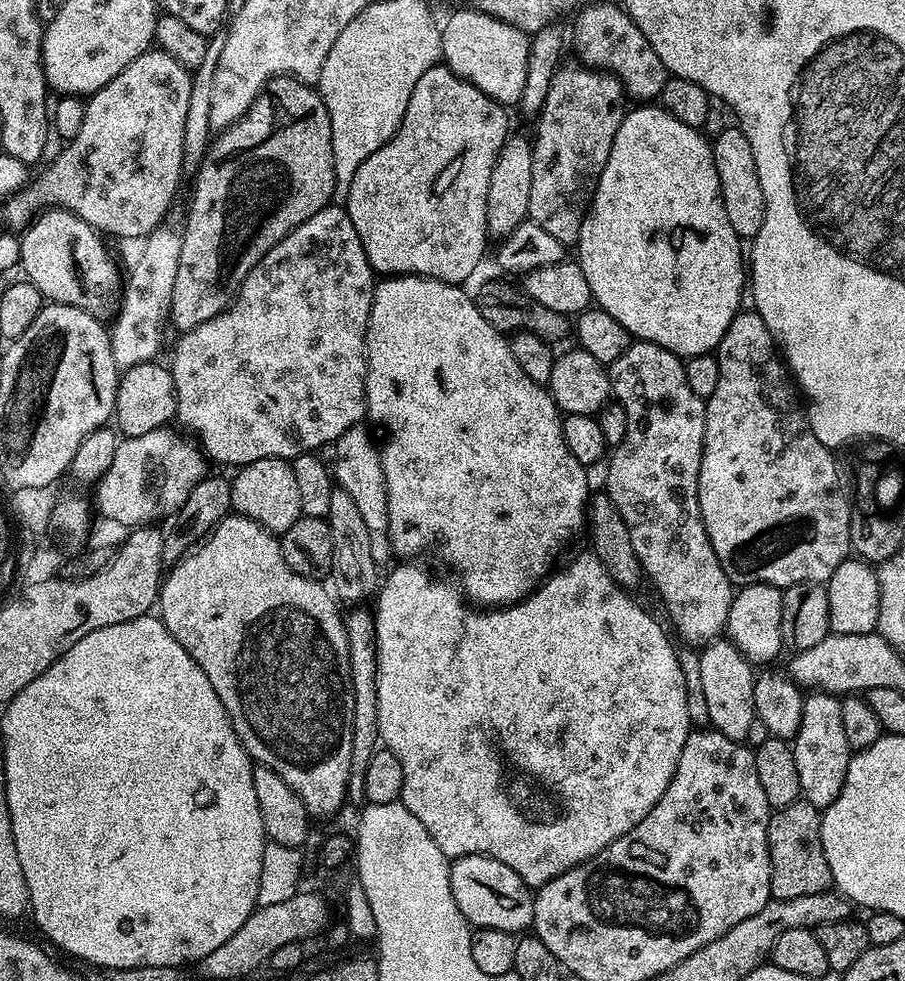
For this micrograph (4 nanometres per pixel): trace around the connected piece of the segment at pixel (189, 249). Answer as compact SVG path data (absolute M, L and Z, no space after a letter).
M275 76L264 86L260 97L250 106L247 112L237 124L231 124L227 130L219 133L208 146L208 153L198 165L195 173L196 186L192 190L192 205L188 208L188 221L182 224L182 258L178 258L178 278L174 278L174 294L170 309L170 324L177 328L177 333L189 332L194 326L202 326L202 322L210 322L218 314L222 314L225 308L236 299L236 293L240 291L240 283L262 262L262 258L286 234L290 234L306 218L314 218L318 210L329 207L332 204L332 195L336 189L336 175L334 174L334 154L330 142L330 114L322 102L319 91L311 84L304 84L301 80L295 80L292 76Z

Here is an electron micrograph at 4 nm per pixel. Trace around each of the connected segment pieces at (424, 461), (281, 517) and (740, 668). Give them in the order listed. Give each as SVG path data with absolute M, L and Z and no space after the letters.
M390 276L381 279L379 283L372 289L372 309L370 310L370 318L368 319L368 373L366 374L366 398L368 399L367 419L376 423L375 431L384 435L384 444L379 445L380 457L382 458L382 474L386 478L386 496L388 498L388 541L392 543L395 555L400 558L408 558L415 548L428 548L431 544L440 543L440 548L444 551L446 559L452 563L454 571L460 575L458 579L459 587L462 589L465 597L473 605L476 606L507 606L515 604L517 600L524 599L531 593L532 589L540 583L541 579L547 577L553 571L554 565L557 563L556 555L560 552L560 547L575 534L579 528L583 529L586 524L588 515L588 501L590 499L590 491L588 492L588 472L589 469L578 462L578 458L574 458L574 454L570 454L570 446L566 446L566 438L564 437L564 422L562 413L557 408L556 403L552 401L552 393L548 391L543 384L538 384L526 378L526 374L522 370L522 366L518 366L518 362L512 353L511 343L506 339L505 333L498 331L494 326L490 326L490 322L486 322L486 318L482 318L482 314L478 310L475 299L471 295L464 293L465 289L459 284L447 284L441 280L434 280L431 276Z
M258 458L258 462L250 462L239 469L236 477L231 477L230 498L232 499L232 512L237 516L245 516L258 522L265 530L273 534L283 534L298 522L302 514L302 502L298 498L298 482L294 478L294 470L287 460L278 458Z
M717 638L703 645L700 652L703 693L706 694L709 710L709 725L716 731L726 734L731 740L747 741L752 732L752 724L757 723L754 710L754 686L756 676L753 665L736 649L727 638Z

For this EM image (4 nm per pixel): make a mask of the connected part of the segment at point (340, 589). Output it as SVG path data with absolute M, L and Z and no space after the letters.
M339 486L333 487L330 494L330 510L326 519L330 526L330 535L334 537L330 584L333 584L331 587L334 589L335 599L340 602L345 600L350 604L348 606L359 605L359 600L371 601L382 583L382 572L370 555L370 530L366 530L366 522L362 519L354 498L350 498L350 494L346 494L346 490Z

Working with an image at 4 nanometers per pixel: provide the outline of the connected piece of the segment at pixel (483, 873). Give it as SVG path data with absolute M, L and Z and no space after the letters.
M482 854L455 857L450 864L450 890L454 894L454 902L458 902L458 910L462 910L469 925L506 930L513 934L532 928L533 889L522 882L522 878L518 878L506 862L498 862Z

